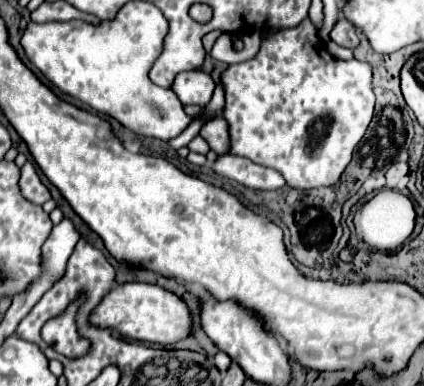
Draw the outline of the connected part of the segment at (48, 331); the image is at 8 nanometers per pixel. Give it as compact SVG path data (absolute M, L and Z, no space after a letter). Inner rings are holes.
M73 303L61 317L47 321L41 329L41 337L45 339L45 343L65 357L81 357L89 349L89 343L77 335L75 327L77 307L79 303Z

